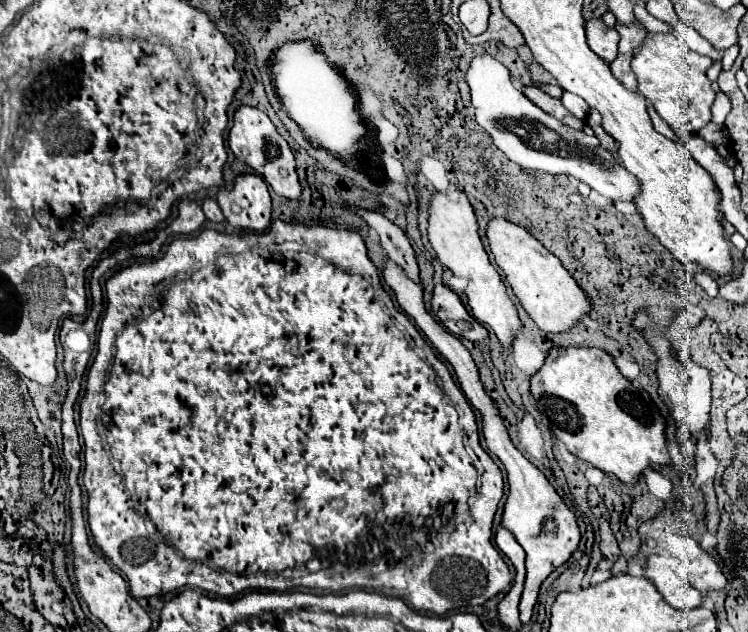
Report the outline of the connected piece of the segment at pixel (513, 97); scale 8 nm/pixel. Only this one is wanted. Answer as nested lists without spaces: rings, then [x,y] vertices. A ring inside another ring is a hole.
[[[480,54],[472,60],[466,80],[472,90],[472,106],[476,110],[476,122],[492,136],[494,144],[518,166],[528,170],[544,170],[550,174],[576,176],[592,190],[610,198],[612,202],[634,202],[640,194],[640,182],[620,162],[600,146],[596,136],[572,130],[532,104],[510,80],[508,68],[488,54]],[[550,132],[550,134],[546,134]],[[564,142],[564,152],[560,144]]]

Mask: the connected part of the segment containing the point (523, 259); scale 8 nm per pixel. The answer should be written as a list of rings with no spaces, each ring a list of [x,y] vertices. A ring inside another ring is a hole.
[[[494,218],[488,224],[486,236],[490,242],[490,250],[494,254],[494,262],[502,268],[522,308],[538,324],[540,330],[548,334],[566,332],[574,328],[580,322],[580,318],[592,310],[592,302],[586,298],[584,290],[578,286],[572,274],[524,228],[504,218]]]

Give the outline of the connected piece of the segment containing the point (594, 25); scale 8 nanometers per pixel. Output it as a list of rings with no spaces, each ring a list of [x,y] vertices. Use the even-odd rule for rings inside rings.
[[[588,20],[586,22],[586,36],[588,46],[594,54],[598,54],[604,62],[614,62],[618,52],[618,32],[614,28],[604,26],[602,20]]]

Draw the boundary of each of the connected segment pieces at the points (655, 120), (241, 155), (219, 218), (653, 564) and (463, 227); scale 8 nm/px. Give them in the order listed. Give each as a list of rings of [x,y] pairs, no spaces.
[[[648,102],[648,114],[650,114],[650,120],[652,120],[652,124],[654,124],[654,130],[656,132],[660,132],[662,136],[666,136],[666,138],[670,138],[670,140],[680,140],[674,132],[672,132],[672,128],[656,114],[656,110],[654,110],[654,106]]]
[[[240,106],[234,114],[234,124],[230,130],[230,148],[238,160],[242,160],[246,166],[250,166],[266,184],[272,186],[272,190],[288,200],[298,200],[302,194],[302,188],[298,184],[298,174],[296,174],[296,162],[294,154],[288,146],[288,142],[276,132],[272,120],[258,108],[250,106]]]
[[[206,198],[206,200],[202,202],[202,212],[204,212],[204,216],[206,216],[210,222],[224,222],[224,214],[220,212],[218,202],[212,200],[212,198]]]
[[[650,556],[644,576],[654,582],[654,586],[670,606],[678,610],[694,610],[702,604],[702,596],[692,584],[684,582],[676,574],[674,564],[674,558],[668,556]]]
[[[460,190],[436,192],[430,202],[430,220],[428,222],[430,222],[428,238],[430,238],[432,248],[438,254],[440,264],[444,264],[448,270],[452,270],[454,276],[468,280],[468,288],[464,290],[464,294],[468,298],[468,308],[470,308],[472,316],[480,324],[490,326],[494,330],[494,334],[498,336],[502,350],[508,352],[512,348],[516,334],[522,330],[524,324],[518,318],[514,302],[506,294],[506,286],[502,284],[500,274],[490,264],[490,258],[480,242],[476,214],[474,214],[466,194]]]

